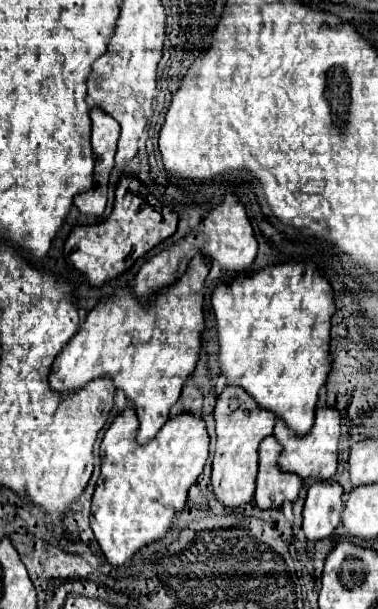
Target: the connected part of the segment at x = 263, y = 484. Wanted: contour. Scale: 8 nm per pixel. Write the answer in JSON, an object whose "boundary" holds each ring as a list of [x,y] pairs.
{"boundary":[[[267,437],[259,447],[259,473],[255,503],[259,509],[279,509],[285,501],[297,501],[301,489],[301,477],[293,473],[283,473],[277,469],[277,457],[281,445],[275,437]]]}

